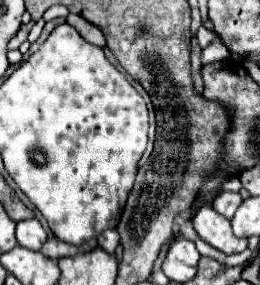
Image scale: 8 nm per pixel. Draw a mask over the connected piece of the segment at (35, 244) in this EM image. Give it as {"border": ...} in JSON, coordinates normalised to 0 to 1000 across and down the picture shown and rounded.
{"border":[[[104,768],[104,775],[65,782],[65,853],[81,867],[150,881],[158,860],[173,853],[173,839],[181,839],[181,818],[142,768]]]}

